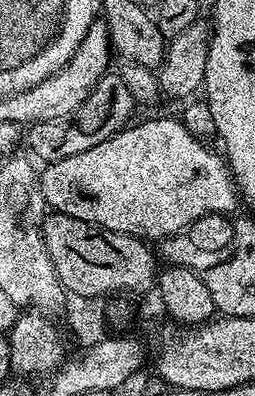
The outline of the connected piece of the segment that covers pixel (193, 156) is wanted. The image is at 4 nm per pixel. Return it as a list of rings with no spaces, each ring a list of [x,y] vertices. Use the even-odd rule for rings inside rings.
[[[175,117],[138,122],[119,130],[102,144],[94,144],[94,148],[86,148],[86,152],[78,152],[78,156],[47,163],[38,174],[45,203],[55,213],[141,240],[173,238],[175,234],[185,233],[208,214],[228,216],[233,213],[236,202],[238,206],[234,175],[227,161],[217,151],[216,155],[207,146],[207,141],[196,138]]]

